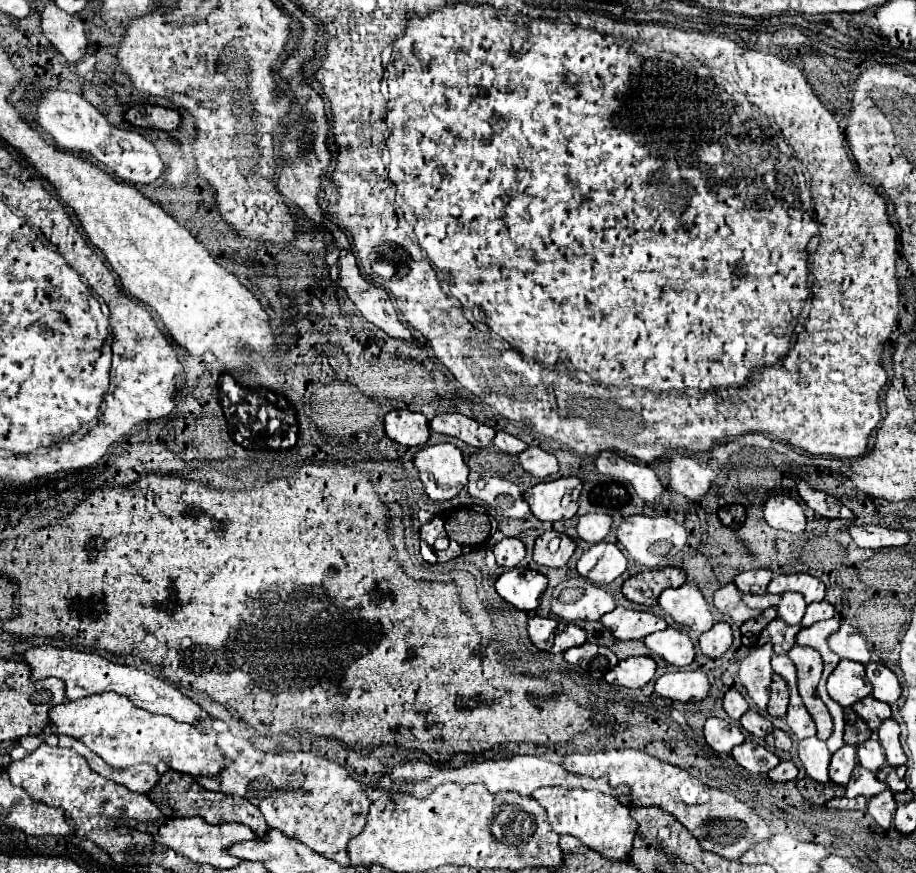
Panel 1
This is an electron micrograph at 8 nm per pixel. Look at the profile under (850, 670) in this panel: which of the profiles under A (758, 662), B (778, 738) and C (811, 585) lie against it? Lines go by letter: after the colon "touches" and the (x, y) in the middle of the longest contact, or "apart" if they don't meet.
A: apart
B: apart
C: apart

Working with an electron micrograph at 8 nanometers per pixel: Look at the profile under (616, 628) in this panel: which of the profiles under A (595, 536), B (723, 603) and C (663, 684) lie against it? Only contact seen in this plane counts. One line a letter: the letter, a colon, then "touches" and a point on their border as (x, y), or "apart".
A: apart
B: apart
C: apart

